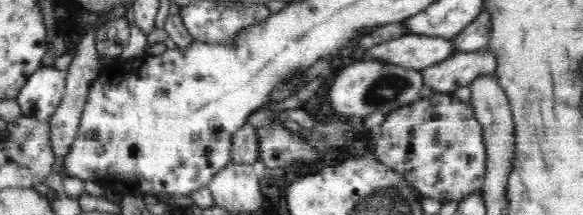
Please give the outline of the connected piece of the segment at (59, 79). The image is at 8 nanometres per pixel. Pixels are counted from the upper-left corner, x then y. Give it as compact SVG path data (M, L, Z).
M44 66L34 71L16 98L23 116L50 121L66 90L67 71Z

